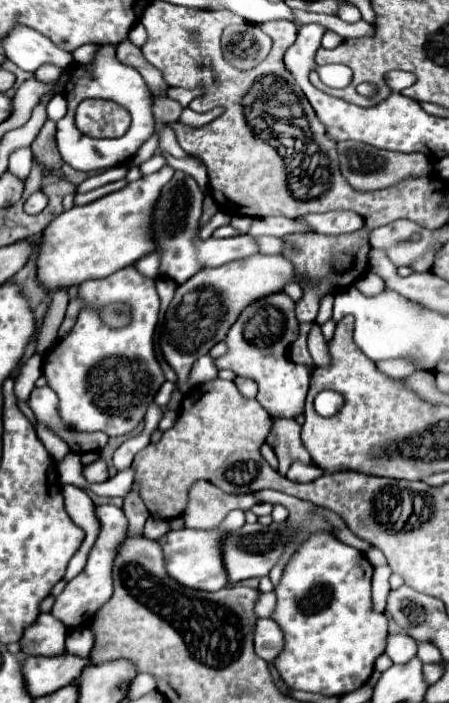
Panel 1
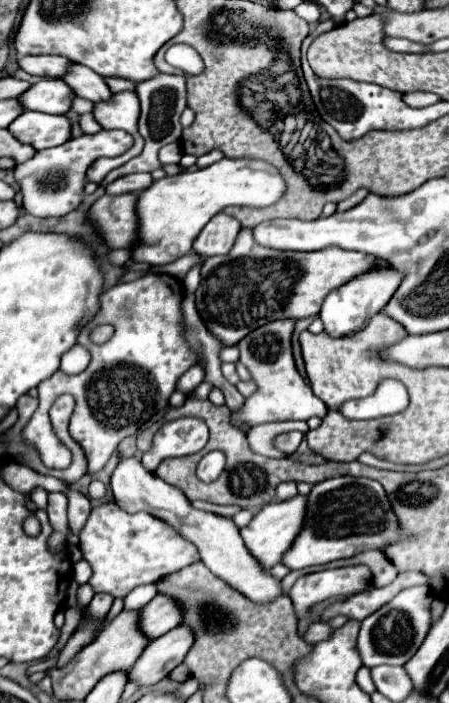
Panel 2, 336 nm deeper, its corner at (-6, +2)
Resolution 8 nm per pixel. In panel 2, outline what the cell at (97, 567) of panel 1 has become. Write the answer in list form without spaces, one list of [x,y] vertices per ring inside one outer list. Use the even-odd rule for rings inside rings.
[[[115,502],[93,508],[87,524],[79,534],[83,558],[91,564],[93,576],[89,584],[95,592],[109,592],[115,598],[125,598],[133,588],[151,584],[167,574],[173,574],[199,560],[197,548],[179,536],[167,522],[147,514],[127,514]]]

